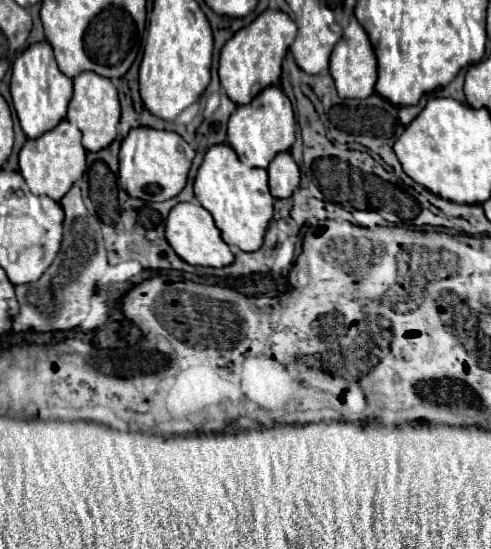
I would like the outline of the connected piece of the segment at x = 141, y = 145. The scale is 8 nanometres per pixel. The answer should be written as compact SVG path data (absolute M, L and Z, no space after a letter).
M136 127L124 137L118 155L118 183L128 195L144 201L166 201L176 197L184 185L194 149L172 131L158 131L150 127Z

